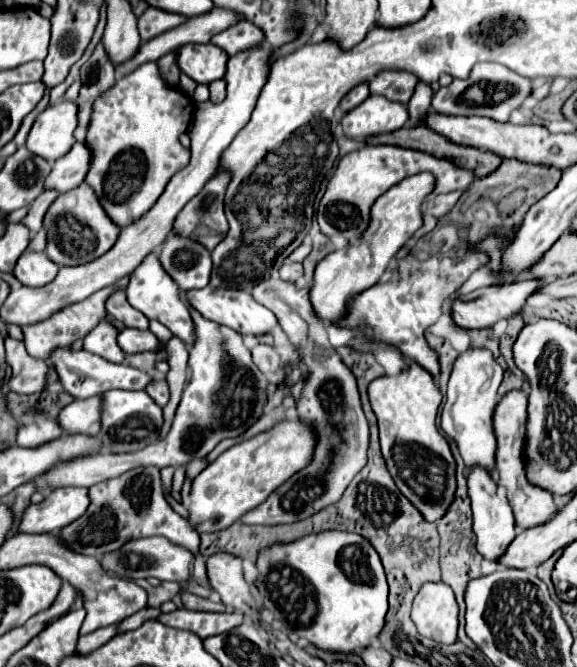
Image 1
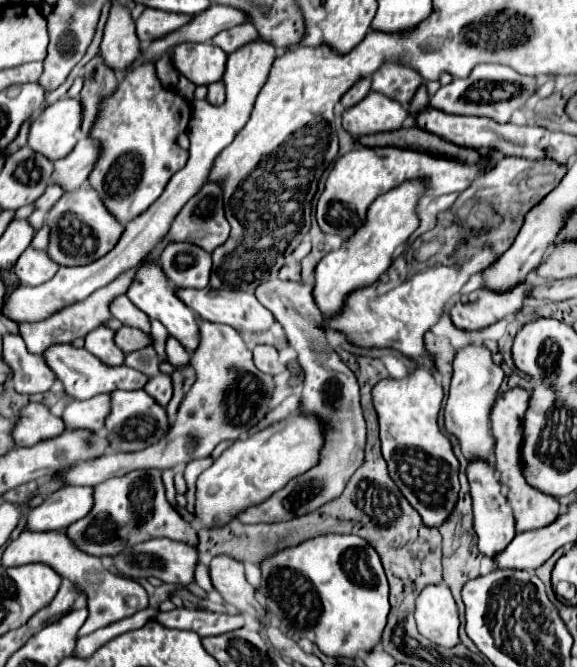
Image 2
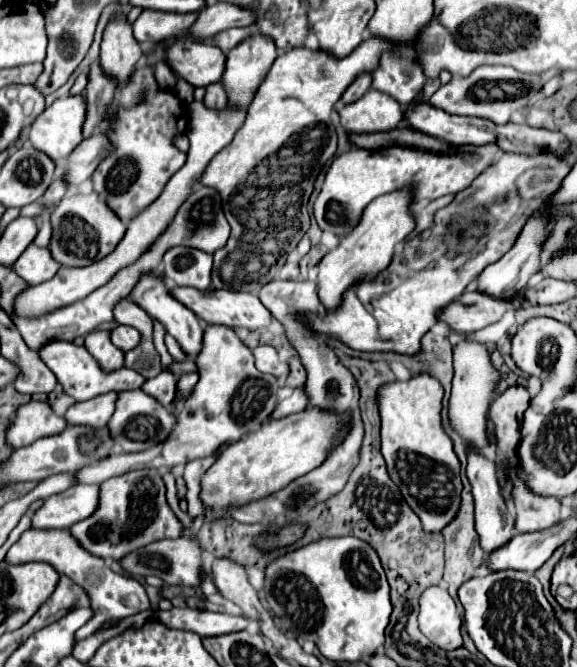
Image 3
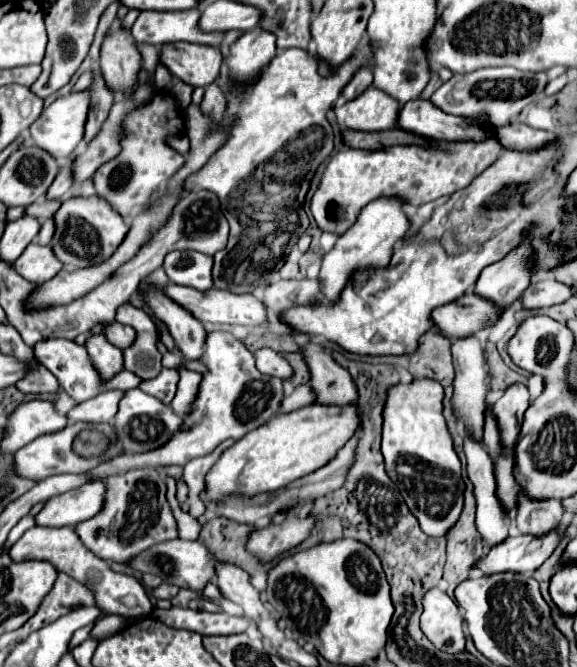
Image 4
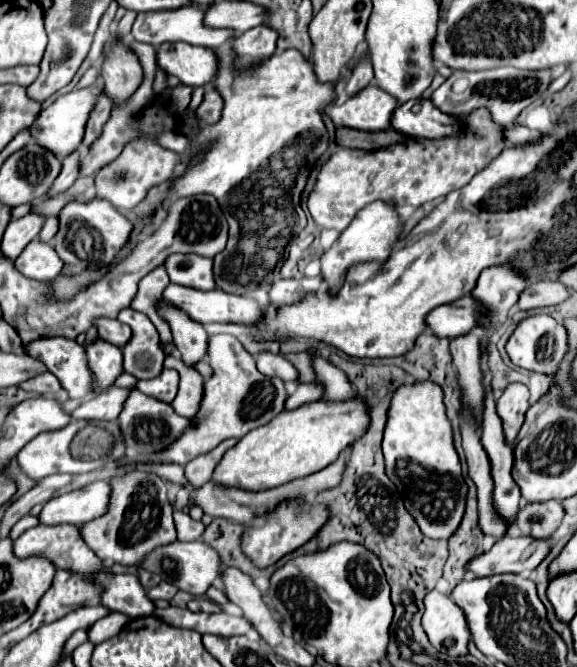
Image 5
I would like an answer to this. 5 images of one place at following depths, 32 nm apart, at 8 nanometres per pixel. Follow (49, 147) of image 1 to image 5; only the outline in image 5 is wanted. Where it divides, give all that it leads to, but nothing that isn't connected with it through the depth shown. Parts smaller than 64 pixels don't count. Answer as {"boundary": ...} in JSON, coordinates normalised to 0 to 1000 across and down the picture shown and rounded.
{"boundary":[[[173,126],[153,129],[153,132],[146,132],[146,135],[125,135],[121,141],[104,144],[94,156],[87,156],[83,162],[76,162],[76,165],[69,168],[69,174],[62,177],[62,183],[52,189],[52,201],[55,201],[59,213],[69,216],[73,222],[83,222],[83,225],[87,225],[94,234],[101,234],[101,237],[111,237],[111,234],[125,231],[125,228],[135,222],[135,216],[142,213],[153,171],[156,171],[159,162],[163,162],[166,144],[170,144],[173,135],[177,135]]]}

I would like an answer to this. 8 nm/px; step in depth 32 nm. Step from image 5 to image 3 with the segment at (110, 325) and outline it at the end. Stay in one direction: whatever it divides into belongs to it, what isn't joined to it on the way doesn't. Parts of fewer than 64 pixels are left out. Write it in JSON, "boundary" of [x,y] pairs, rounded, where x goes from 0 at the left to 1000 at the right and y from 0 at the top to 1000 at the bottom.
{"boundary":[[[205,489],[201,495],[194,495],[194,513],[211,525],[222,528],[229,522],[236,522],[246,513],[243,498],[236,498],[236,492],[222,492],[222,489]]]}

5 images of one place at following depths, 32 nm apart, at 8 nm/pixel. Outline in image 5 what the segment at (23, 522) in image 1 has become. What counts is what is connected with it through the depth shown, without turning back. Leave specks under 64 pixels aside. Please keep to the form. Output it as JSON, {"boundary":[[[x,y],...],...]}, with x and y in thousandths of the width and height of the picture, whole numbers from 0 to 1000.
{"boundary":[[[159,723],[146,732],[114,738],[83,750],[66,774],[69,786],[101,789],[101,786],[146,786],[180,771],[187,762],[187,723]]]}

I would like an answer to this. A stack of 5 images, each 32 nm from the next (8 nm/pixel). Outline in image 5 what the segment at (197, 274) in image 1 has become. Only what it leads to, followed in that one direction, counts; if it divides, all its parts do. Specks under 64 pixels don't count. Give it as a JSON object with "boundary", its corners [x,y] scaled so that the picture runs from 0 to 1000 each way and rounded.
{"boundary":[[[295,381],[284,393],[295,423],[340,432],[340,435],[371,435],[371,414],[367,414],[367,390],[343,384],[343,381]]]}

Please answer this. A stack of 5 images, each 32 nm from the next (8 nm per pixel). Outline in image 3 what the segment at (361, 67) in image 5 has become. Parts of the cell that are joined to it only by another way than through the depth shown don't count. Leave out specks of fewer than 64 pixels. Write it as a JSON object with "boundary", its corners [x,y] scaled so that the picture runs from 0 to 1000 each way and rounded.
{"boundary":[[[627,111],[627,114],[620,114],[620,117],[603,129],[603,135],[593,141],[589,153],[593,153],[596,159],[617,153],[620,147],[627,147],[627,144],[641,135],[641,126],[645,126],[645,114],[641,114],[641,111]]]}

